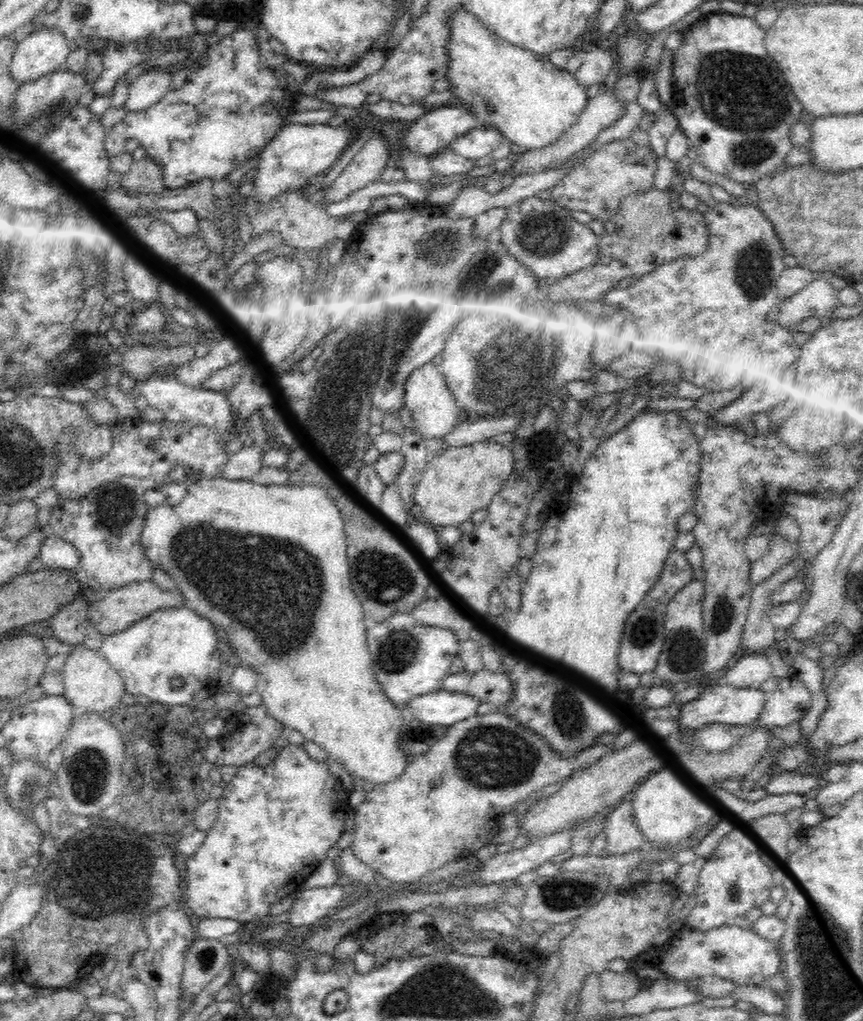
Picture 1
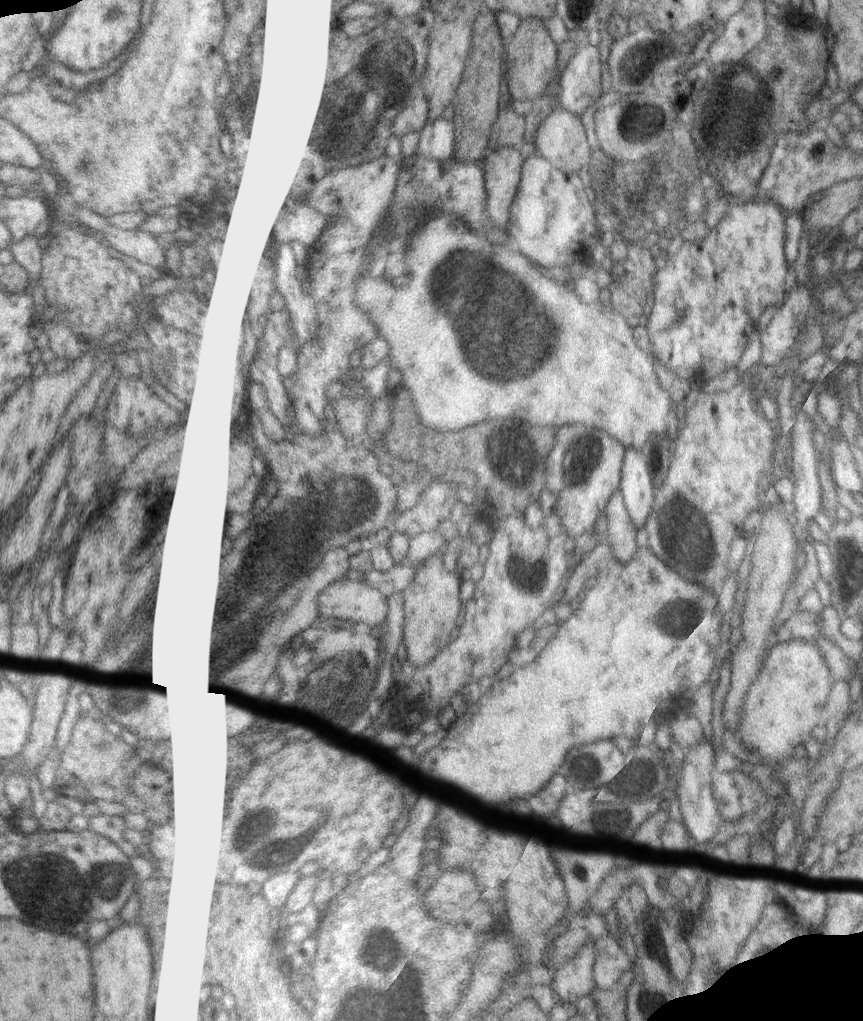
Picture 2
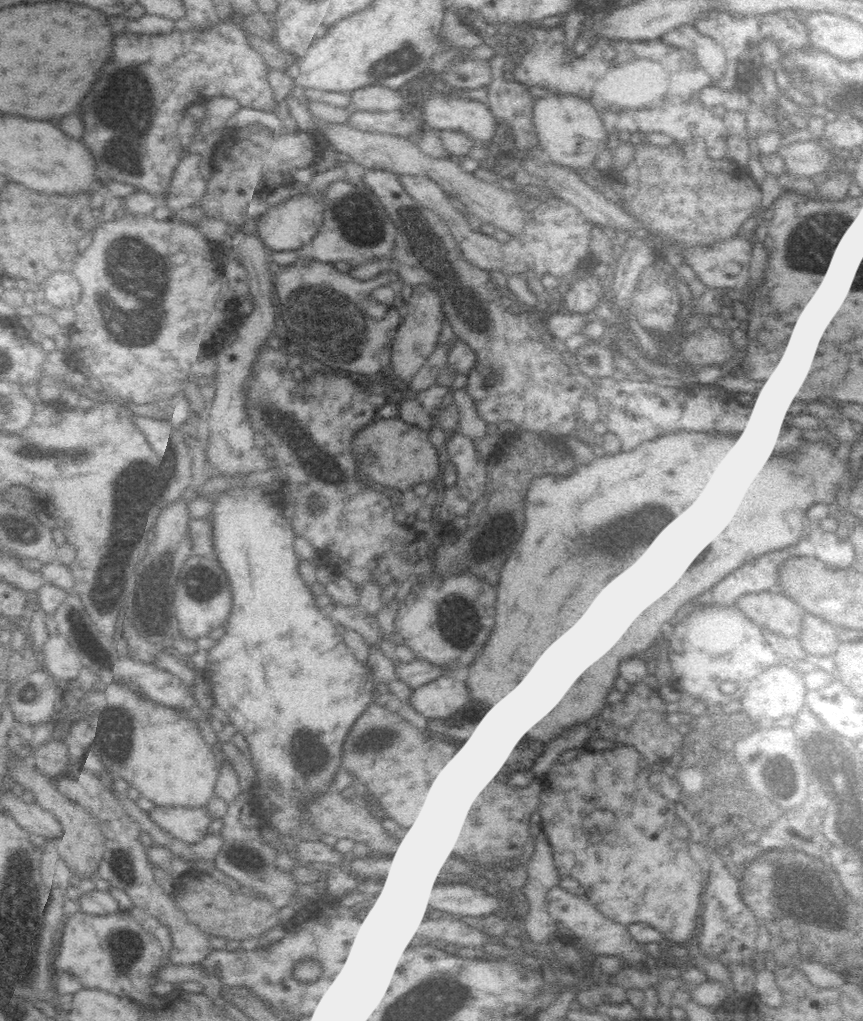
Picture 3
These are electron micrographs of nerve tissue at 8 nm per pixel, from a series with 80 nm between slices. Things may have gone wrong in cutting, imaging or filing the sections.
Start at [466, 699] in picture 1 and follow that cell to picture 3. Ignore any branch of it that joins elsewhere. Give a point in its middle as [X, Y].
[440, 699]

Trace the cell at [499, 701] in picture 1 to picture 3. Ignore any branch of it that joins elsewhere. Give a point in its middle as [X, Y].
[416, 673]

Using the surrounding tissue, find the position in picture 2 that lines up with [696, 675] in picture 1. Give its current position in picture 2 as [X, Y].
[662, 785]

